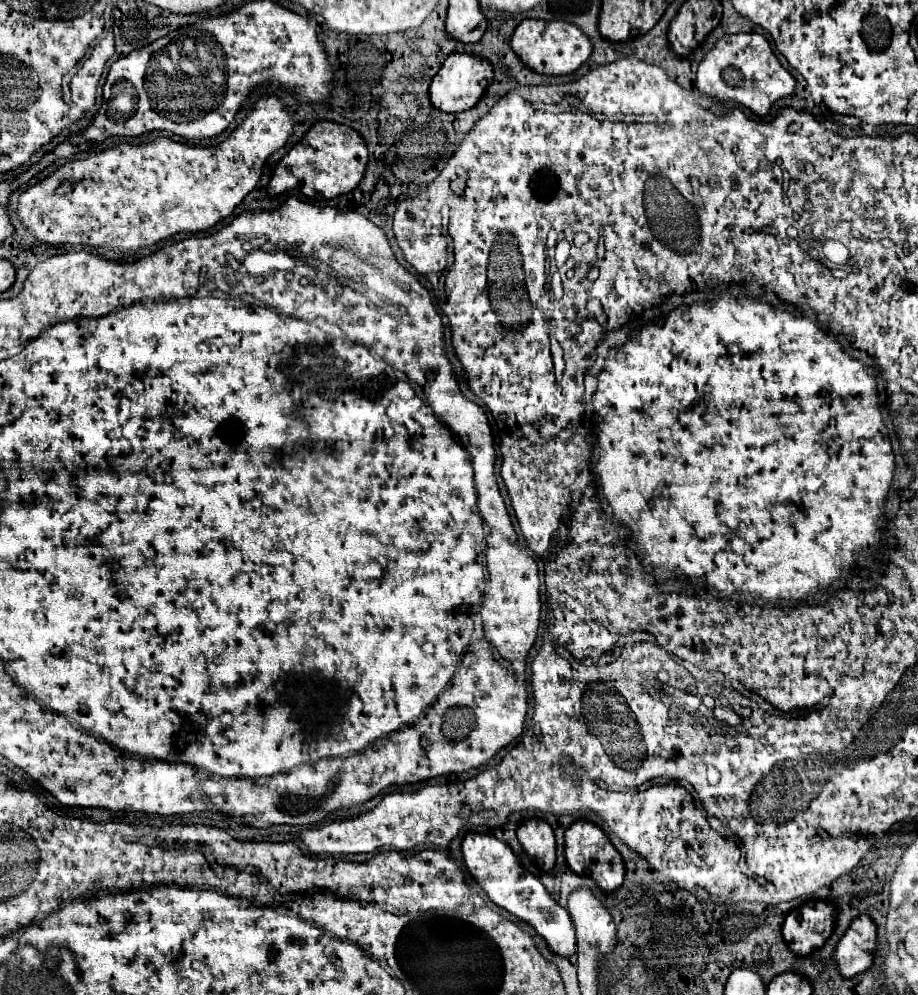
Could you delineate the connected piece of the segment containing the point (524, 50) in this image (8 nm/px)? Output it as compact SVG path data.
M522 20L514 30L510 48L522 60L526 68L546 76L560 76L576 72L592 54L592 44L588 36L568 22L544 22L544 20Z

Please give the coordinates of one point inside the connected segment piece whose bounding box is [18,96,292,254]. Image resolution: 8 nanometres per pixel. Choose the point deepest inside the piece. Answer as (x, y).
(129, 197)

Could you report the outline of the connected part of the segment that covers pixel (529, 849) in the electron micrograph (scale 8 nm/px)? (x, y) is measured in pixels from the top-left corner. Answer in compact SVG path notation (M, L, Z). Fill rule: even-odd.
M530 818L518 826L516 834L526 854L536 862L536 866L544 872L552 870L556 862L556 842L552 826L544 820Z

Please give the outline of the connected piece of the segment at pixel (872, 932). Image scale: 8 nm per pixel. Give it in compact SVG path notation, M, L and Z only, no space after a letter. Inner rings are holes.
M860 914L836 946L836 966L844 978L862 974L872 966L876 950L876 924Z

